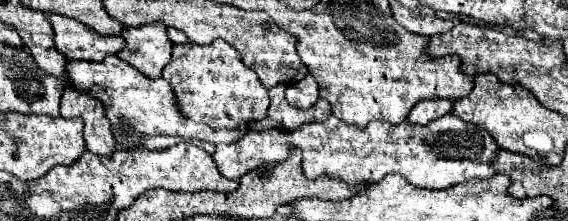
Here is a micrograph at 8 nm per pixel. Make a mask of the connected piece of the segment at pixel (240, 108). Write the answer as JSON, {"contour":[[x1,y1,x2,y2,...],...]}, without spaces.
{"contour":[[192,40,176,44,162,78,172,86,180,114,190,120,204,122,214,130,234,130,250,120,262,120,270,104,268,90,262,86,258,76,242,64,238,52,224,40,214,40,204,46]]}

